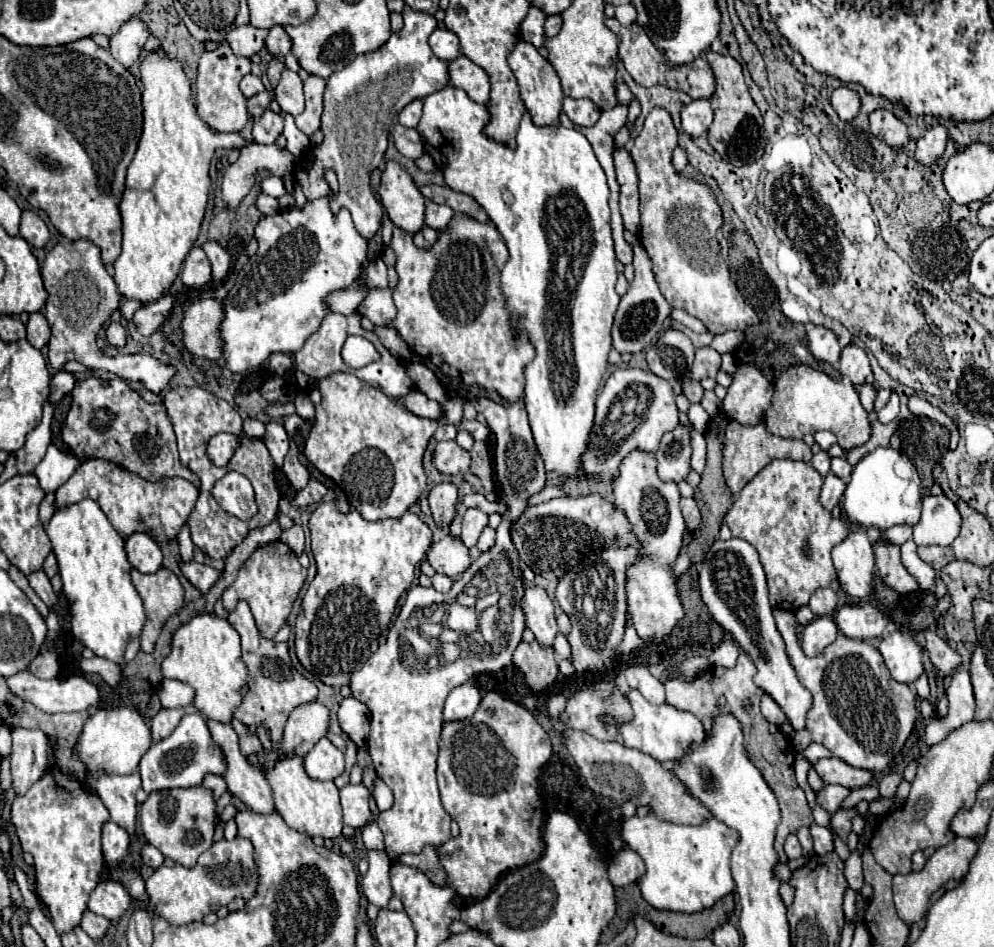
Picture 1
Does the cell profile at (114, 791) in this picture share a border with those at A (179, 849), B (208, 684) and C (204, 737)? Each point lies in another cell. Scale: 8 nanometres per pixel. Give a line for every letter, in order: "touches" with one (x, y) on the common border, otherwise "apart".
A: touches (137, 819)
B: apart
C: touches (140, 777)

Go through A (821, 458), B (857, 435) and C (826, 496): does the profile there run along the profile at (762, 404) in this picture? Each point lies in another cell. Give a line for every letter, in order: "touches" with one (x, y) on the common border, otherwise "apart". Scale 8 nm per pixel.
A: apart
B: touches (767, 408)
C: apart

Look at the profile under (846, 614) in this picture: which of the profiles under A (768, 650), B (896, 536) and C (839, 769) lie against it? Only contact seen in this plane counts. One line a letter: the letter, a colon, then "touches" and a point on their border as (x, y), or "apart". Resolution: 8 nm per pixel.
A: apart
B: apart
C: apart

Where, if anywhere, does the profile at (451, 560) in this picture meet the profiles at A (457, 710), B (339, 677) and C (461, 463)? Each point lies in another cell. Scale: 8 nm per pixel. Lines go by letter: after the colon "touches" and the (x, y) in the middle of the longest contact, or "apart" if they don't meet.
A: apart
B: touches (427, 549)
C: apart

